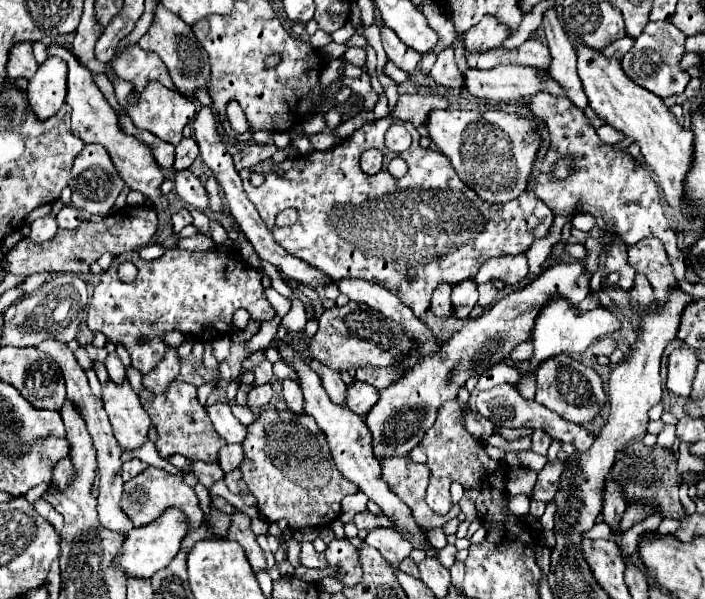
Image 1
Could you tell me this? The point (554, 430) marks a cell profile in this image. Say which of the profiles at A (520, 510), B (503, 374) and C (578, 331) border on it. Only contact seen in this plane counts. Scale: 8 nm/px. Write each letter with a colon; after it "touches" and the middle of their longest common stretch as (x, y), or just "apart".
A: apart
B: touches (495, 386)
C: touches (522, 395)

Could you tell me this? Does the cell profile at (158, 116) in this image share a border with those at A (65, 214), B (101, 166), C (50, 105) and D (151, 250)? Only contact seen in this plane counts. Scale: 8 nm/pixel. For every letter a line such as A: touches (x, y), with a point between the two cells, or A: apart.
A: apart
B: apart
C: apart
D: apart

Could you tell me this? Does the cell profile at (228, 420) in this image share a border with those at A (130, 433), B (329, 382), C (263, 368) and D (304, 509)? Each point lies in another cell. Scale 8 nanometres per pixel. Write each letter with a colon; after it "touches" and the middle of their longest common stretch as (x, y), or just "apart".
A: apart
B: apart
C: apart
D: touches (245, 435)

